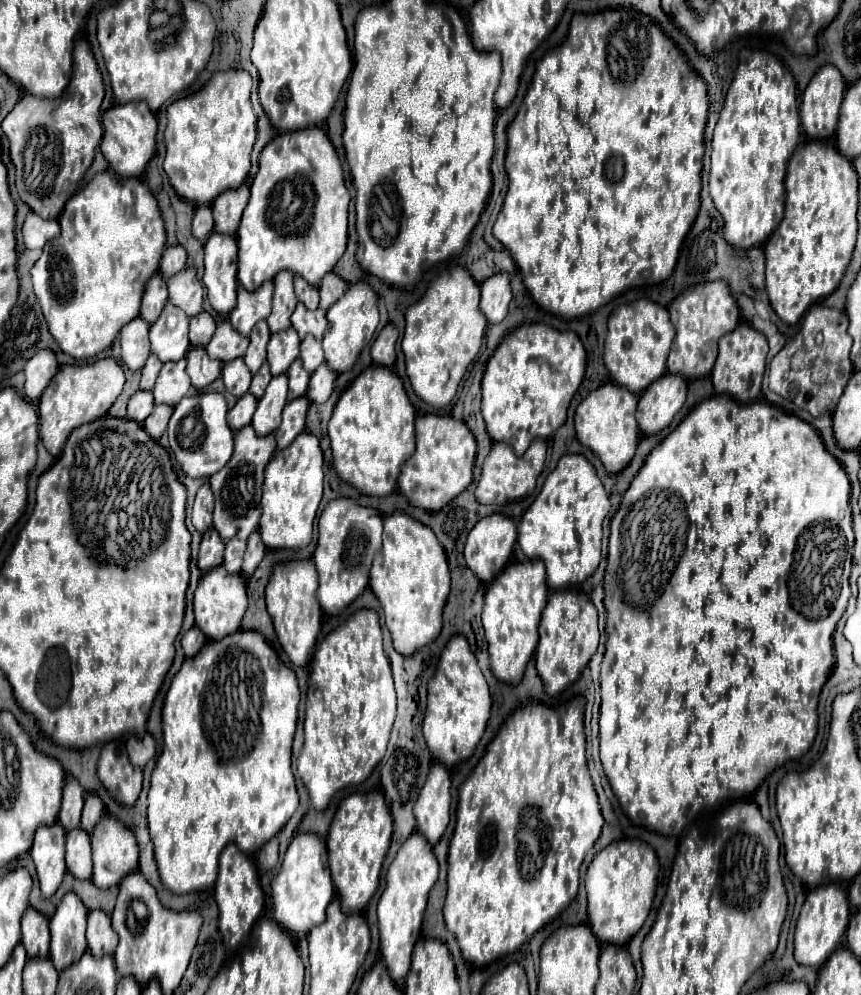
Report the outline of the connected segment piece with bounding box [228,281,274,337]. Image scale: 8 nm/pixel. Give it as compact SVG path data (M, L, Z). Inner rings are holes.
M266 281L256 293L248 293L242 285L238 287L238 305L236 309L228 315L228 321L232 323L232 327L242 333L242 335L250 335L252 327L260 321L266 319L272 311L272 293L274 293L274 285L272 281Z

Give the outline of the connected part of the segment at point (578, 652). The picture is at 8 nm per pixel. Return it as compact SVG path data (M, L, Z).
M552 591L548 605L540 621L540 643L536 647L536 671L544 683L548 695L556 695L572 685L582 669L588 665L590 657L596 653L600 641L598 613L596 607L584 593L574 591Z

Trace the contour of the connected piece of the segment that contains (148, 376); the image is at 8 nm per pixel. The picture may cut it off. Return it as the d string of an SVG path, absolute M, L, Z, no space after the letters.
M152 353L152 355L148 357L148 361L146 361L146 365L142 367L142 381L140 381L140 389L150 391L150 389L154 387L154 383L156 383L156 377L158 377L160 369L162 369L162 361Z

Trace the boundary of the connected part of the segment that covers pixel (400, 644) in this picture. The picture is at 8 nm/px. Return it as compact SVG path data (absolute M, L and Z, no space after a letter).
M402 511L384 519L384 543L370 569L370 587L380 599L392 645L404 655L432 643L442 631L442 611L450 593L450 569L434 531Z

